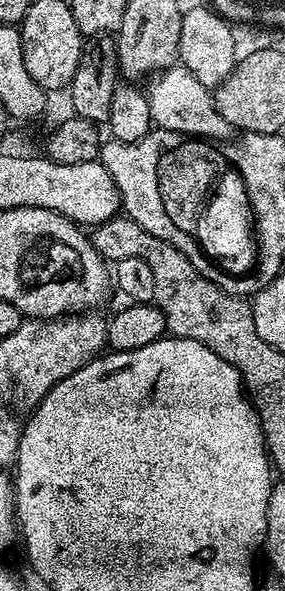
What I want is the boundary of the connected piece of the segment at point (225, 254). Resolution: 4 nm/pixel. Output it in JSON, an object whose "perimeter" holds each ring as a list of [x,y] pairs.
{"perimeter":[[[230,168],[223,172],[220,189],[216,191],[216,200],[222,200],[220,212],[202,211],[195,228],[195,239],[203,243],[204,250],[214,261],[220,262],[228,273],[244,276],[253,271],[258,261],[257,237],[254,235],[254,214],[248,198],[247,188],[237,169]]]}

